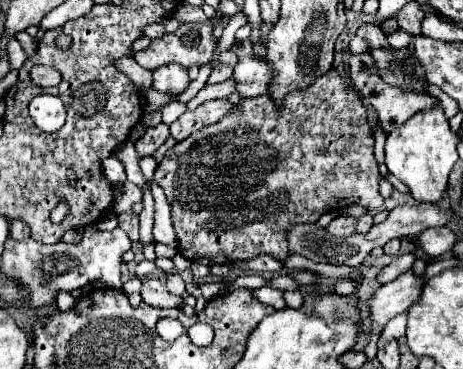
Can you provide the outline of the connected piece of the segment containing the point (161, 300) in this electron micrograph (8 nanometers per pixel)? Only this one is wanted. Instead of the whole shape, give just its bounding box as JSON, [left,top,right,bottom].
[142,280,180,308]

